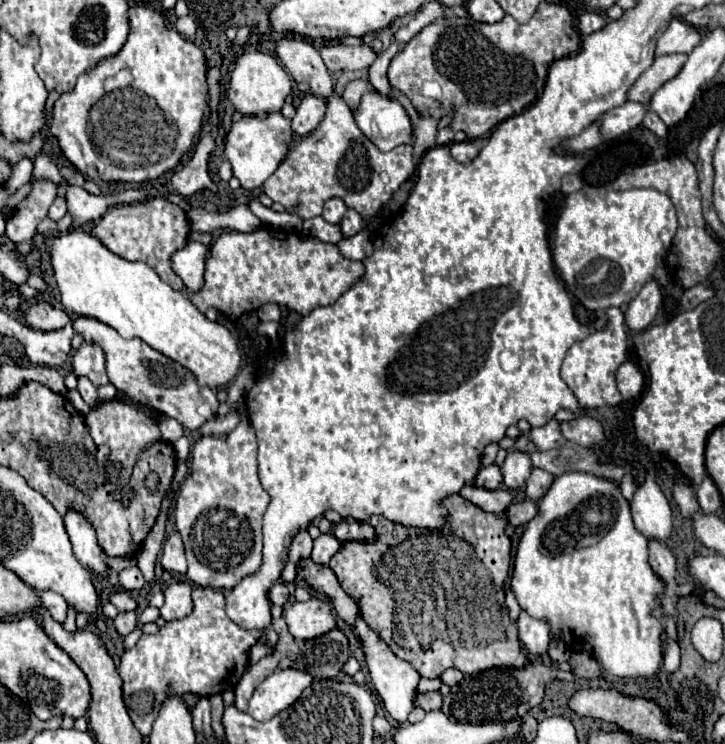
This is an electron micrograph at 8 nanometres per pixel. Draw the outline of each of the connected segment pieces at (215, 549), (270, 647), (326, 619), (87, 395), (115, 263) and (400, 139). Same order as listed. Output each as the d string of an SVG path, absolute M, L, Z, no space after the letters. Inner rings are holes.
M242 420L228 436L202 436L192 448L190 474L176 496L176 530L182 536L188 558L188 580L198 586L234 588L244 576L256 572L262 560L262 514L270 502L258 478L256 434L250 422Z
M256 644L256 646L250 650L250 662L258 662L260 658L268 656L270 652L274 652L274 644Z
M328 600L294 602L284 610L284 620L292 638L300 642L318 638L336 626L336 618Z
M80 376L80 378L78 378L78 392L82 394L82 398L84 398L88 404L96 404L96 400L98 400L96 386L94 386L86 376Z
M82 230L50 234L44 244L52 260L62 306L70 316L96 318L124 338L138 336L154 350L194 372L204 386L220 388L236 376L240 368L236 336L226 326L206 320L186 294L164 284L148 264L130 262L108 252L94 236Z
M376 90L366 92L354 110L354 120L364 136L368 136L382 152L414 138L414 122L398 100L382 96Z

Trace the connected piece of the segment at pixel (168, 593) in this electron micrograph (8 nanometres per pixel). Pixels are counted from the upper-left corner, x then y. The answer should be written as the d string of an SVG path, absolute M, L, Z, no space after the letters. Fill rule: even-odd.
M174 582L164 588L164 606L160 608L160 616L164 620L178 620L192 612L192 588L188 582Z

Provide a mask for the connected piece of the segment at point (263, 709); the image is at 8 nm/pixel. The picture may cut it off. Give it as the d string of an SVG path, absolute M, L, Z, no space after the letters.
M286 668L270 674L254 692L248 714L254 720L270 720L282 710L286 710L290 704L294 704L302 690L312 684L312 676L298 668Z

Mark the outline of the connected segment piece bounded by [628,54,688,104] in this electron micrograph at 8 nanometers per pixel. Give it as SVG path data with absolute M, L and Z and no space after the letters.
M666 54L658 56L654 64L636 80L632 86L628 98L640 104L648 104L654 96L654 92L664 86L668 80L672 80L688 60L688 54Z

